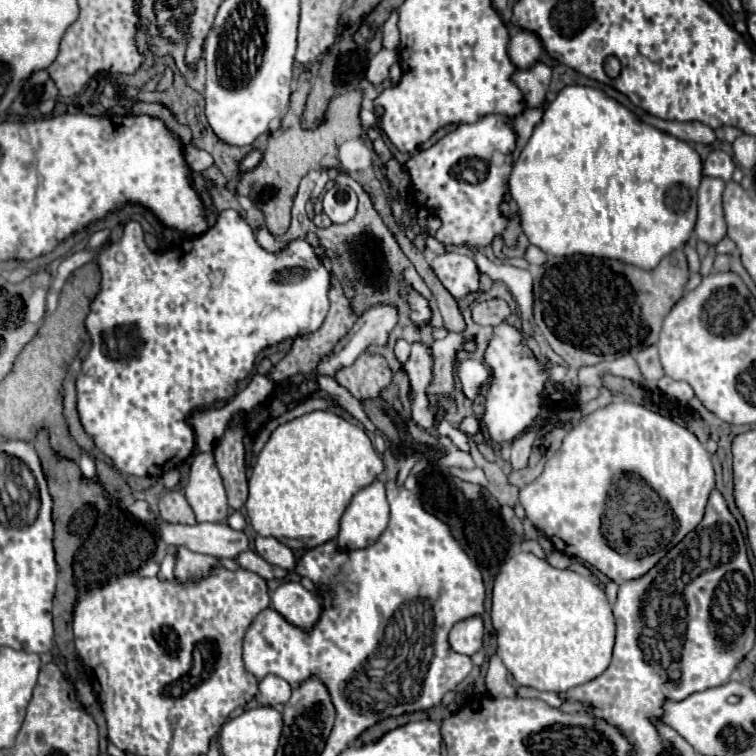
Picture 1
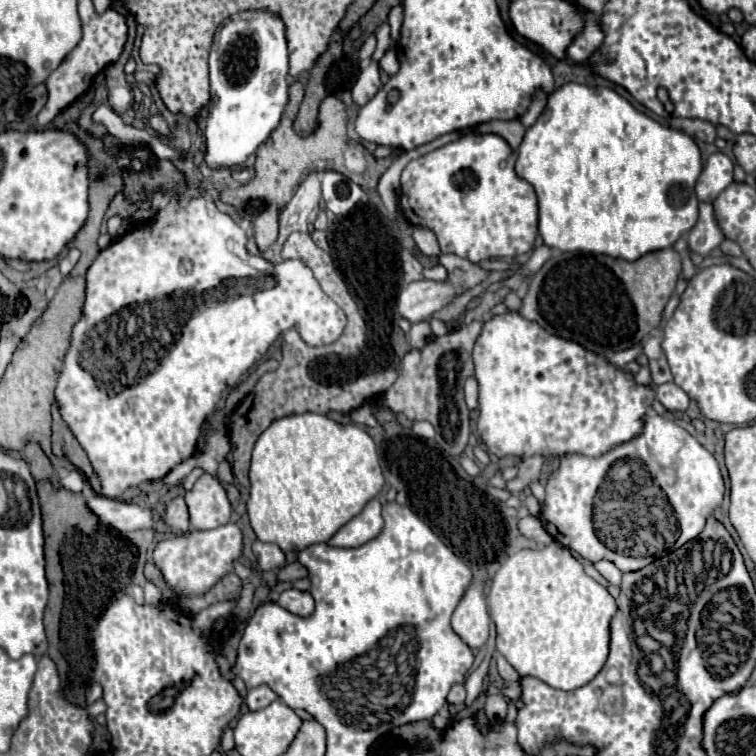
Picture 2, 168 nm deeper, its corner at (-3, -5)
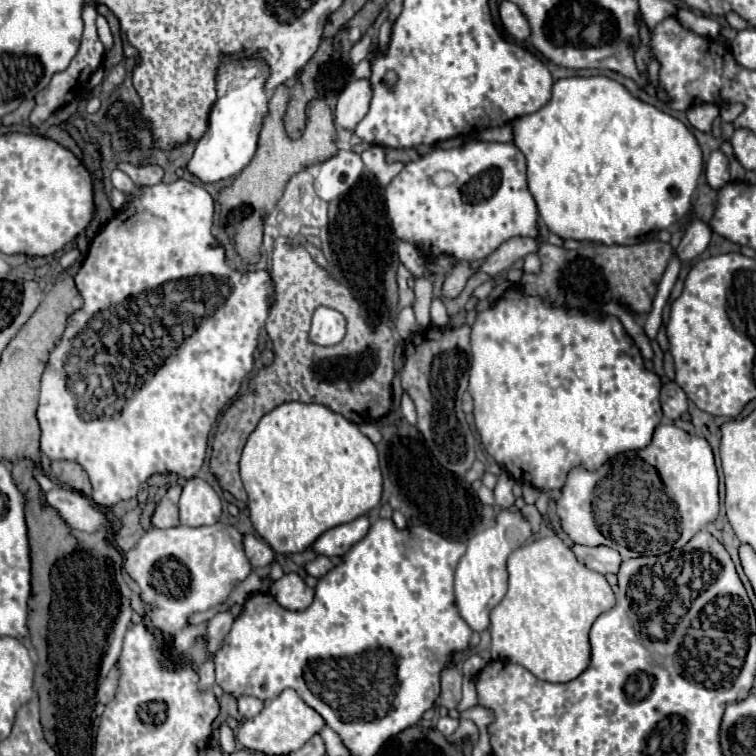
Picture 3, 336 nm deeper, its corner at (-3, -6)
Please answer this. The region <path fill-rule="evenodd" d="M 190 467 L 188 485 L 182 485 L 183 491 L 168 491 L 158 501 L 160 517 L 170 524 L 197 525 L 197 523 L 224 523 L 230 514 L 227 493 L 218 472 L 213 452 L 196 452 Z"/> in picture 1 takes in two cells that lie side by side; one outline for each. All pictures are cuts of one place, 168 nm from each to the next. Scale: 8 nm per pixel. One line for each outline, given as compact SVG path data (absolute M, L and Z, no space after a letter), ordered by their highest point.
M196 452L190 467L188 485L182 485L186 501L197 523L224 523L230 514L227 493L213 452Z
M168 491L158 501L160 517L170 524L197 525L197 521L182 491Z

